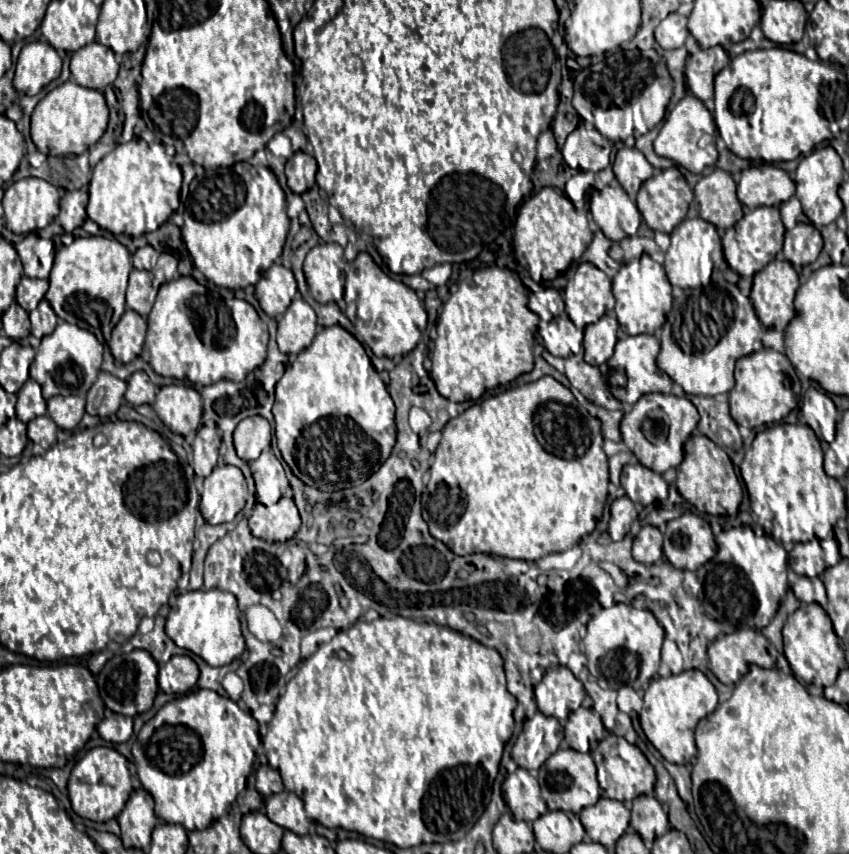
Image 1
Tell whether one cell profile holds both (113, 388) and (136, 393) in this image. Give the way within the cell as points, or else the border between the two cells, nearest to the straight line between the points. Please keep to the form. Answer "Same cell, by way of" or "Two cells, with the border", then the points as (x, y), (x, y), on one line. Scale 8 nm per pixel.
Two cells, with the border (124, 403), (123, 397), (127, 390), (126, 381)

